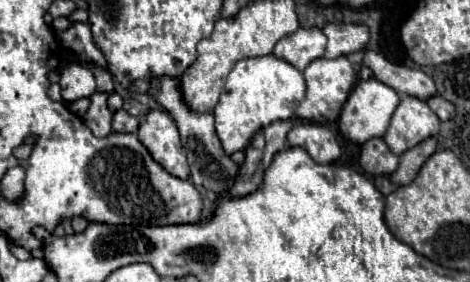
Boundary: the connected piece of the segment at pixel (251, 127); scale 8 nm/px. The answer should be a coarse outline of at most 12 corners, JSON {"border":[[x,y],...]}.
{"border":[[274,55],[238,61],[214,107],[226,155],[292,117],[304,75]]}

